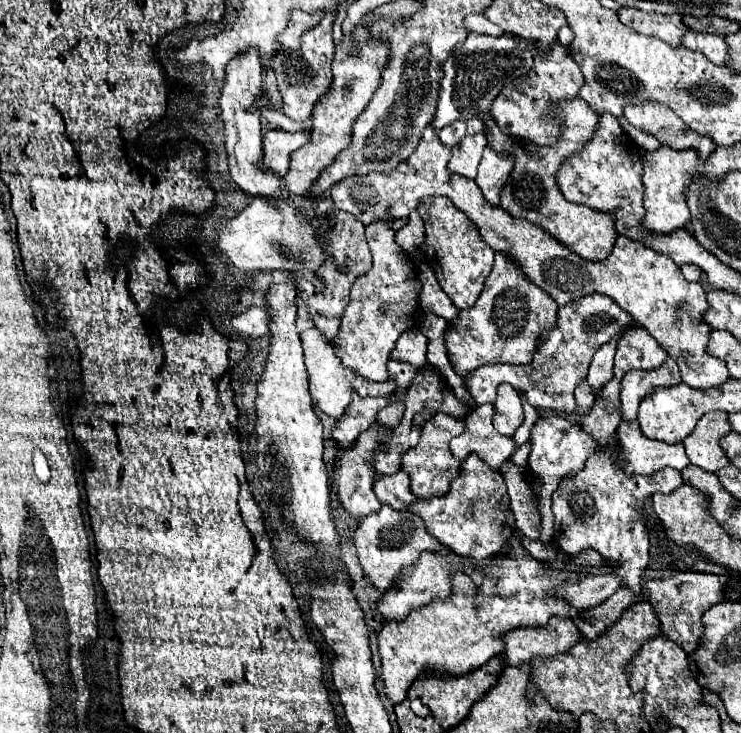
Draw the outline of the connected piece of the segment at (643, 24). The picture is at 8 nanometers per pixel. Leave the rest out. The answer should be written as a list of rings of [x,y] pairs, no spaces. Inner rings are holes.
[[[623,7],[619,11],[619,19],[637,33],[657,37],[669,43],[671,47],[679,47],[681,35],[685,35],[687,31],[679,15],[657,15],[657,13],[645,13],[631,7]]]

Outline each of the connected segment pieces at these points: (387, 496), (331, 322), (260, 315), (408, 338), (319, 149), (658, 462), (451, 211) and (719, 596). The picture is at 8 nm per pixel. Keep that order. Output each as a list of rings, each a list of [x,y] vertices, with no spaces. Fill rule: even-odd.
[[[401,469],[393,475],[377,475],[373,481],[373,491],[383,505],[393,507],[395,511],[405,511],[409,503],[417,501],[409,491],[409,477]]]
[[[315,315],[315,317],[313,317],[313,323],[315,323],[315,327],[323,333],[323,337],[325,337],[327,341],[333,341],[333,335],[339,331],[339,321],[335,321],[335,319],[325,319],[325,317],[321,317],[321,315]]]
[[[251,307],[239,315],[231,317],[231,325],[237,333],[247,337],[263,337],[265,335],[265,307]]]
[[[407,331],[405,335],[399,337],[397,347],[393,349],[393,359],[409,361],[413,367],[421,369],[427,363],[425,351],[427,351],[427,339],[423,337],[423,333],[421,331]]]
[[[361,25],[353,33],[353,37],[343,37],[343,43],[335,47],[333,87],[329,91],[329,97],[321,97],[321,101],[317,101],[313,109],[311,141],[291,155],[289,171],[283,177],[287,191],[293,195],[305,195],[321,169],[325,169],[339,151],[349,147],[349,129],[353,127],[353,119],[357,119],[357,115],[367,107],[373,91],[377,89],[381,67],[389,57],[389,47],[385,47],[385,43],[365,41],[365,37],[367,29],[365,25]]]
[[[621,421],[615,433],[615,449],[621,451],[623,471],[627,475],[653,475],[659,469],[673,467],[683,471],[689,465],[685,449],[681,443],[667,445],[653,439],[645,439],[637,421]]]
[[[425,197],[417,211],[425,225],[425,249],[431,255],[431,269],[437,283],[451,297],[457,309],[473,307],[489,271],[493,269],[493,249],[481,243],[477,227],[473,227],[473,223],[465,219],[465,213],[459,211],[447,197]]]
[[[693,571],[677,573],[669,579],[643,581],[641,593],[653,605],[653,611],[659,619],[663,635],[669,635],[669,639],[673,639],[677,645],[681,645],[687,653],[697,649],[697,643],[701,639],[701,615],[713,603],[719,603],[725,599],[725,595],[721,593],[721,583],[719,583],[717,575],[693,573]]]

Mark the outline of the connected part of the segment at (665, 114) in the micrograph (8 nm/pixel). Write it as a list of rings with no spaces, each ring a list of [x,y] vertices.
[[[649,101],[643,105],[627,105],[623,115],[633,127],[657,137],[661,145],[677,151],[693,149],[701,161],[705,161],[713,151],[713,139],[699,135],[681,123],[681,119],[669,107],[665,107],[665,103]]]

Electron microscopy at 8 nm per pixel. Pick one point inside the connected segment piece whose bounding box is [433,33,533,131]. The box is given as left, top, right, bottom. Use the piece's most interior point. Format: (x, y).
(476, 70)

